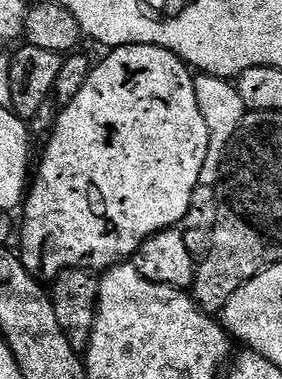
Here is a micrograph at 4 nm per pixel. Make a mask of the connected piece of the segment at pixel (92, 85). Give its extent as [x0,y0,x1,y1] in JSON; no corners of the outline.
[18,45,210,279]

